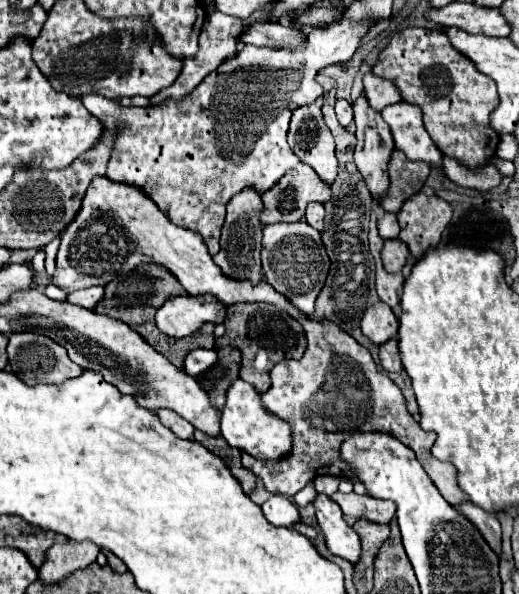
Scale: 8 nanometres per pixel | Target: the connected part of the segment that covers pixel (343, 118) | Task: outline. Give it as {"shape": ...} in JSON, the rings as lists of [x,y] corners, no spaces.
{"shape":[[[336,100],[336,116],[338,116],[338,122],[342,126],[350,126],[352,124],[352,104],[348,100]]]}

